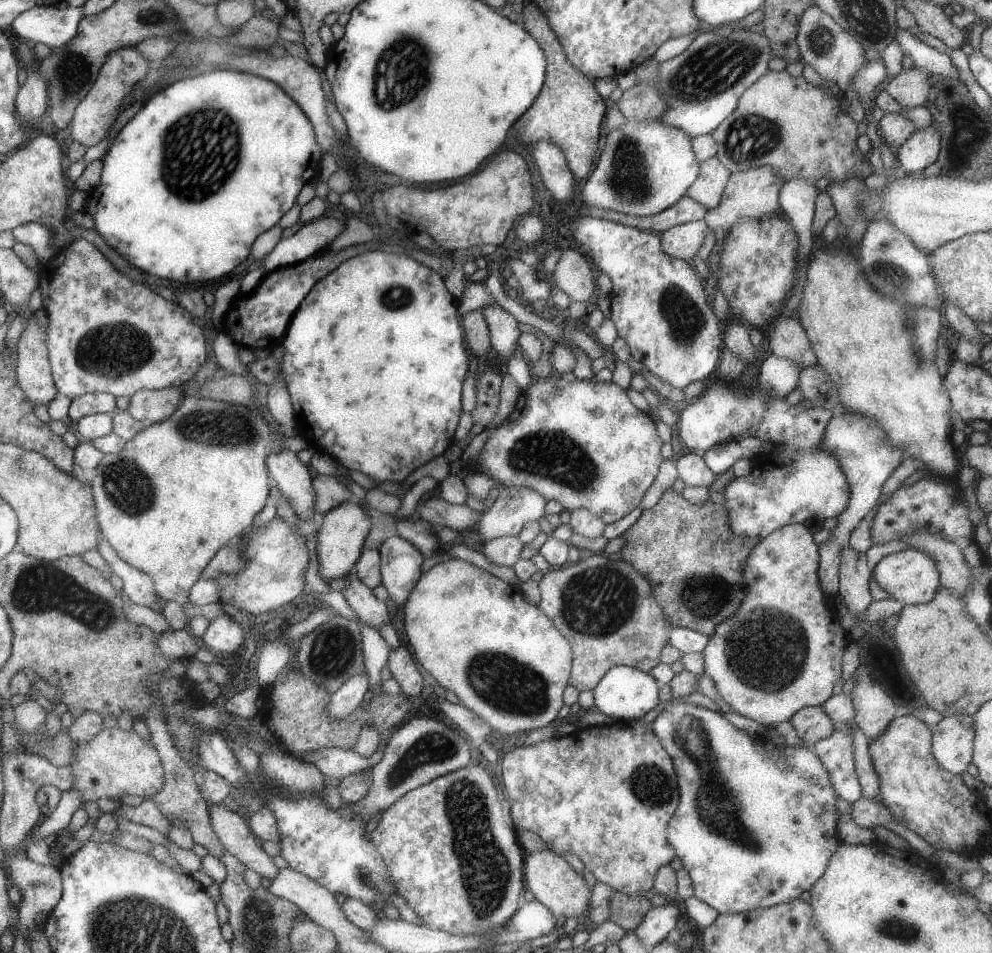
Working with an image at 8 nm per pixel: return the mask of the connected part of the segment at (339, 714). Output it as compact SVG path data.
M364 672L346 680L342 684L342 688L338 688L338 692L335 692L328 702L330 718L334 718L334 720L338 718L338 722L342 718L348 718L348 714L352 714L362 704L362 700L366 698L366 692L370 688L368 682L368 675Z

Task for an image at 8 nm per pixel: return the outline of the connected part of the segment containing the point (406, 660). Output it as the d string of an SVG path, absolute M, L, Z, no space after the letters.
M404 644L390 650L387 664L404 695L418 696L421 694L421 690L425 687L427 681L416 668L412 653L404 647Z

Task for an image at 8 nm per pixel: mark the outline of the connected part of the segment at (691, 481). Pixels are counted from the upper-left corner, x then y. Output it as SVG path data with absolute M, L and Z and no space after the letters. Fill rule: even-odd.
M683 450L676 462L679 478L685 486L709 487L717 478L699 452Z

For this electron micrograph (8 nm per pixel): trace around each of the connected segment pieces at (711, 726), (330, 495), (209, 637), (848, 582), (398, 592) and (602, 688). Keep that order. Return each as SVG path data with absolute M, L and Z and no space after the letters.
M676 700L673 704L662 710L658 717L654 719L653 731L658 740L664 745L666 752L674 756L674 768L678 768L678 784L682 784L682 808L678 808L678 816L670 819L668 836L669 841L676 849L677 856L682 861L684 869L688 870L694 885L694 896L708 906L712 906L719 913L736 914L740 912L758 910L760 908L772 907L788 900L794 900L810 890L814 883L825 874L834 852L838 851L838 818L840 812L836 808L838 796L834 790L834 784L830 780L830 773L826 770L826 765L818 758L811 745L796 744L796 746L779 746L769 738L748 736L746 731L734 728L730 721L720 714L720 711L709 710L702 706Z
M314 475L314 492L318 492L318 502L314 508L316 513L332 511L343 502L359 502L350 489L330 475Z
M220 614L210 622L199 642L213 652L230 656L235 654L236 648L242 644L242 632L240 623L230 620L228 614Z
M850 545L842 550L842 564L838 578L842 580L840 596L846 600L848 610L858 616L872 604L872 595L868 588L873 570L868 566L865 554L858 554Z
M395 535L379 547L382 553L382 584L389 597L402 608L416 582L422 576L422 552L408 540Z
M617 665L594 688L594 702L600 712L611 716L622 725L638 723L658 704L660 683L649 673L626 665Z

